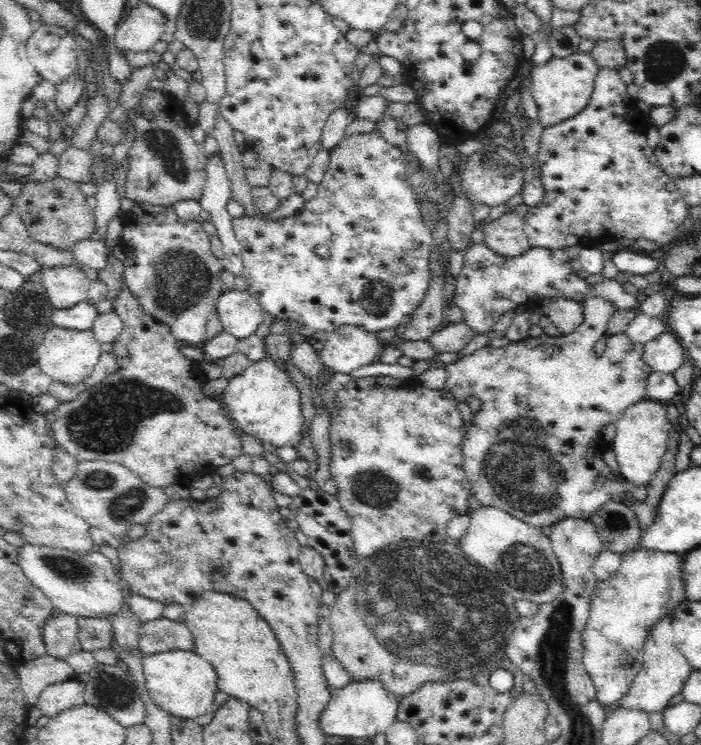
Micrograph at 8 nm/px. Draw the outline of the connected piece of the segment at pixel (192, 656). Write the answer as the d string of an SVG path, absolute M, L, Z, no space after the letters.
M173 650L145 655L142 665L148 697L170 715L195 719L210 710L214 694L218 691L216 672L193 650Z

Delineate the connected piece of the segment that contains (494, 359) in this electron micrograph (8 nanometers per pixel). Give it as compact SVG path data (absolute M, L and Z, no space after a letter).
M588 294L579 302L582 305L582 322L575 331L570 334L556 334L556 336L548 336L548 334L540 334L540 336L528 336L522 341L512 341L507 345L496 348L492 345L486 345L473 353L458 359L457 361L445 365L448 371L448 380L445 388L451 392L451 397L458 402L465 401L468 397L476 397L482 403L480 411L474 416L474 422L469 424L468 434L464 436L462 441L462 453L464 456L464 471L468 475L472 483L473 494L480 500L484 506L493 506L504 512L510 513L512 516L519 518L520 521L527 523L529 526L538 527L554 527L556 522L565 520L565 518L577 518L578 520L589 520L596 514L596 511L608 500L624 500L627 488L630 487L626 480L622 483L616 481L616 476L610 472L610 468L604 463L603 455L609 449L609 444L602 440L601 430L609 423L614 423L623 412L636 402L645 400L646 397L646 380L650 372L650 367L640 359L644 349L640 343L634 343L633 338L628 339L626 333L609 335L606 338L605 351L597 356L594 352L594 344L605 335L608 321L615 313L615 308L611 302L608 302L601 296Z

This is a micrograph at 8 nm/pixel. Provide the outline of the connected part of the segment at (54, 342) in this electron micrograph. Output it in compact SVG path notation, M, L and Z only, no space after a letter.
M53 324L45 332L43 342L37 347L39 365L42 372L53 380L74 385L82 382L98 364L101 357L100 345L101 342L96 340L92 329L70 330Z

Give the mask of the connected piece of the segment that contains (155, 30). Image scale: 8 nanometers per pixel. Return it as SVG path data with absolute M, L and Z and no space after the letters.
M140 1L136 7L127 10L123 20L117 26L115 35L116 48L123 55L129 51L145 52L153 49L154 45L159 42L167 22L167 18L160 10Z

